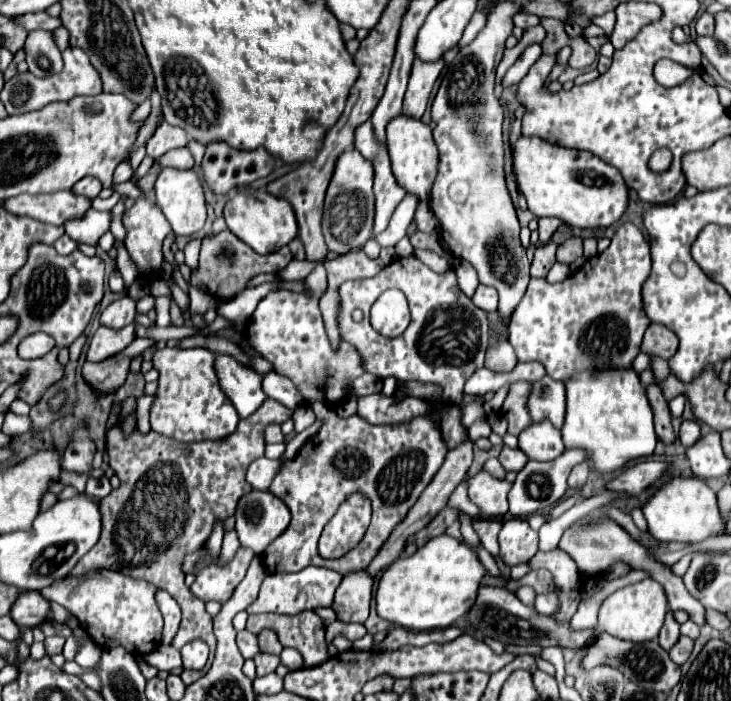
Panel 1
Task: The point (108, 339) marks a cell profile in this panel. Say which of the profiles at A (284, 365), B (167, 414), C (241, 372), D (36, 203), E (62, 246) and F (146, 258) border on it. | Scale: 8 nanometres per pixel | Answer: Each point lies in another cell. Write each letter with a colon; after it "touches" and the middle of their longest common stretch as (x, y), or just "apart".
A: apart
B: apart
C: apart
D: apart
E: apart
F: apart

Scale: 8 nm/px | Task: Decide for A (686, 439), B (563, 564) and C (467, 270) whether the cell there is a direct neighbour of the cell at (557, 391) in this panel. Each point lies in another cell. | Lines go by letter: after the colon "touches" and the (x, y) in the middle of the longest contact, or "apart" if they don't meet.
A: apart
B: apart
C: apart

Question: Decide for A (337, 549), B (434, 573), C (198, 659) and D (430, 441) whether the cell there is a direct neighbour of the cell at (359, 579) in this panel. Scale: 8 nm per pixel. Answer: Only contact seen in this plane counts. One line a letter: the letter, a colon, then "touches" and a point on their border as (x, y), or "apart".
A: apart
B: touches (374, 589)
C: apart
D: touches (352, 571)

